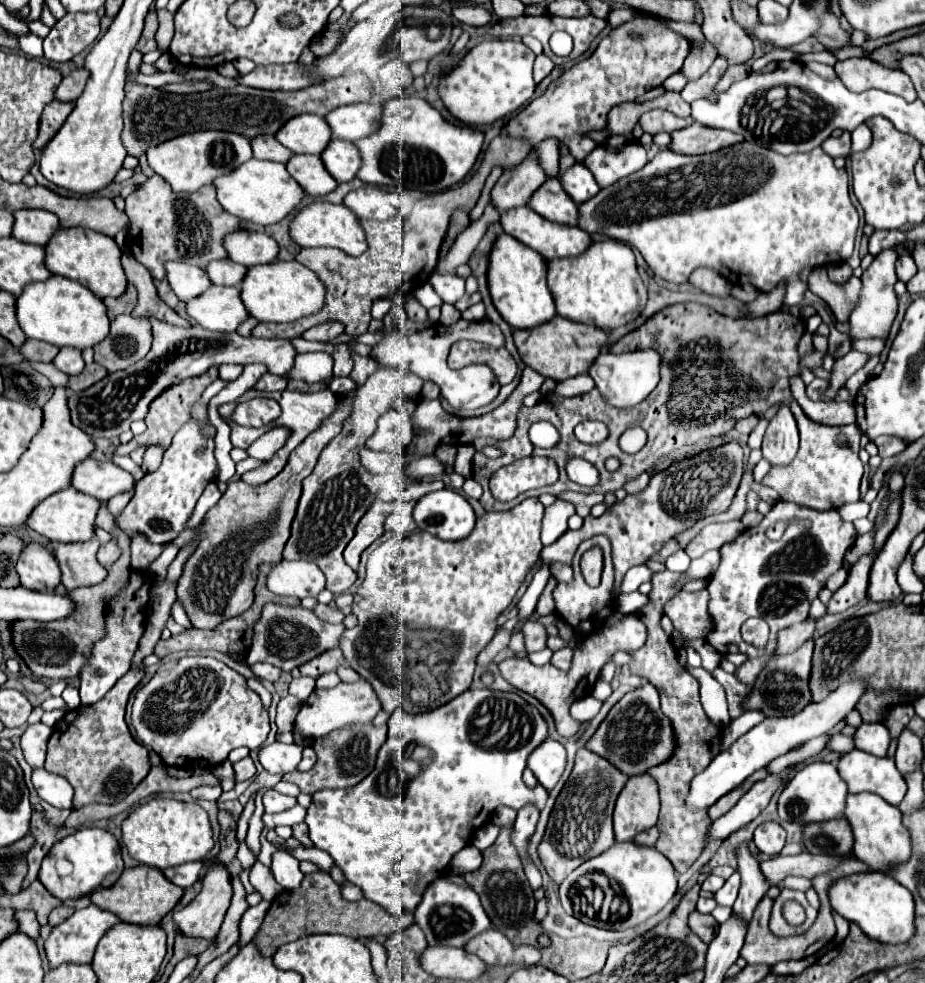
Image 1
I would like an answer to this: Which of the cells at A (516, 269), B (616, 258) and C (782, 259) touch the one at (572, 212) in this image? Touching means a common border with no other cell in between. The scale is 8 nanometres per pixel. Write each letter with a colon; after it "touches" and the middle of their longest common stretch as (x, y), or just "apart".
A: apart
B: apart
C: touches (579, 215)

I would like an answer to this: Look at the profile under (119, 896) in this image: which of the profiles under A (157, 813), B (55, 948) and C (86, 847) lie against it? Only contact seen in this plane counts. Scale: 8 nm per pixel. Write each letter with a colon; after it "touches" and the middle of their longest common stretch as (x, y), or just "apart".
A: touches (151, 865)
B: touches (107, 911)
C: touches (109, 886)

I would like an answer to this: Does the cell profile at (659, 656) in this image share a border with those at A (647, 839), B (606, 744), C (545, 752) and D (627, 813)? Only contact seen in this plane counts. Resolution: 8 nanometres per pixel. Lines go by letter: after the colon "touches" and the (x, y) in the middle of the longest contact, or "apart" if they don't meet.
A: touches (658, 835)
B: touches (672, 730)
C: apart
D: touches (658, 796)

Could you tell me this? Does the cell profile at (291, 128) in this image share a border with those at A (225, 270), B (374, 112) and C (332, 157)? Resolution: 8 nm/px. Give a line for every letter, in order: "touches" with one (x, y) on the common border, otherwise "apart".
A: apart
B: touches (329, 127)
C: touches (326, 147)

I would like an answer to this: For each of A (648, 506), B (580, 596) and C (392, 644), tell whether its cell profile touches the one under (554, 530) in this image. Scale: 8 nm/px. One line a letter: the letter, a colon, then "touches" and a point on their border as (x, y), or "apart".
A: touches (556, 539)
B: apart
C: touches (540, 527)

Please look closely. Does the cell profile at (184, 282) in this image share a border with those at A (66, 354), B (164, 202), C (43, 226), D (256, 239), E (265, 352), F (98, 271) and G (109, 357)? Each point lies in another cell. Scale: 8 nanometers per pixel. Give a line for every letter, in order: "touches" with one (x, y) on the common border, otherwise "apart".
A: apart
B: touches (183, 263)
C: apart
D: apart
E: apart
F: apart
G: apart

